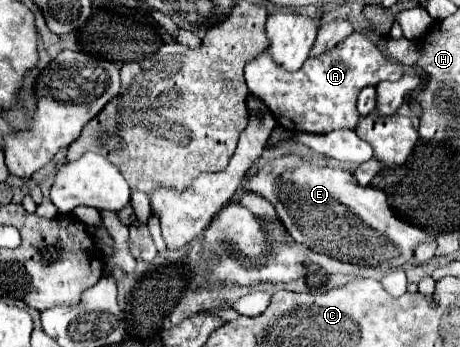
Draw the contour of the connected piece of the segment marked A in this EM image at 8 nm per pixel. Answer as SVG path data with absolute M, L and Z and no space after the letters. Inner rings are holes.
M358 32L338 42L332 50L316 58L310 56L296 72L276 66L268 50L260 52L246 64L246 84L254 96L264 100L272 116L292 132L312 134L328 134L344 128L352 130L360 118L356 110L356 98L360 90L366 86L376 86L384 80L400 80L402 76L404 66L394 58L384 56L374 42Z

